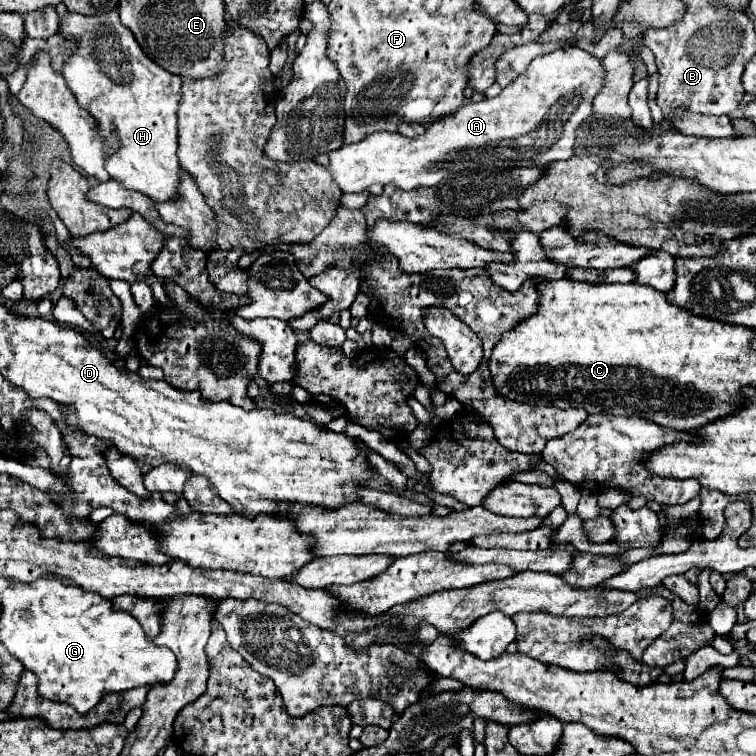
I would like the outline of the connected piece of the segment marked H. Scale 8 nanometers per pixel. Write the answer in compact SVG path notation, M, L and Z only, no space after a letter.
M66 11L66 15L64 15L64 17L60 17L58 33L60 33L62 37L66 37L66 39L76 41L76 51L66 59L64 69L62 69L62 75L64 75L64 79L66 79L68 87L70 87L70 91L76 95L76 99L78 99L80 107L84 107L84 109L86 109L86 111L88 111L88 113L98 121L98 133L100 133L100 137L102 137L102 139L110 137L112 133L116 133L116 135L118 135L120 145L118 145L118 149L116 149L116 151L106 159L106 171L110 173L110 177L112 177L114 181L118 181L122 187L126 187L126 189L136 189L136 191L140 191L140 193L148 195L152 201L162 201L162 199L166 201L166 199L174 197L174 195L176 195L176 187L178 187L178 171L180 171L178 157L176 157L176 151L178 151L176 111L178 111L178 101L180 101L180 85L182 85L182 79L180 79L178 75L174 75L174 73L166 71L166 69L162 69L162 67L160 67L158 63L154 63L152 59L148 59L148 57L146 57L146 53L142 51L142 47L138 45L138 41L132 37L130 29L126 29L126 27L118 21L118 15L116 15L114 11L110 13L110 17L96 17L96 15L86 17L86 15L82 15L82 13L70 13L70 11Z

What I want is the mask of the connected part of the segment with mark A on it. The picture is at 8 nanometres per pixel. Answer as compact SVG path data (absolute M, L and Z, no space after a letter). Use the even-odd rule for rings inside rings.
M568 47L544 57L536 57L526 73L522 73L512 85L504 87L494 99L466 103L456 113L434 121L424 135L414 139L400 133L372 133L358 143L350 143L328 153L330 163L326 165L326 169L332 173L334 183L344 193L362 193L368 191L368 187L374 183L392 183L398 189L412 191L418 187L434 187L450 173L480 165L530 167L568 159L574 155L574 131L592 113L592 101L600 93L600 89L604 89L604 75L606 73L602 67L602 59L578 47Z

